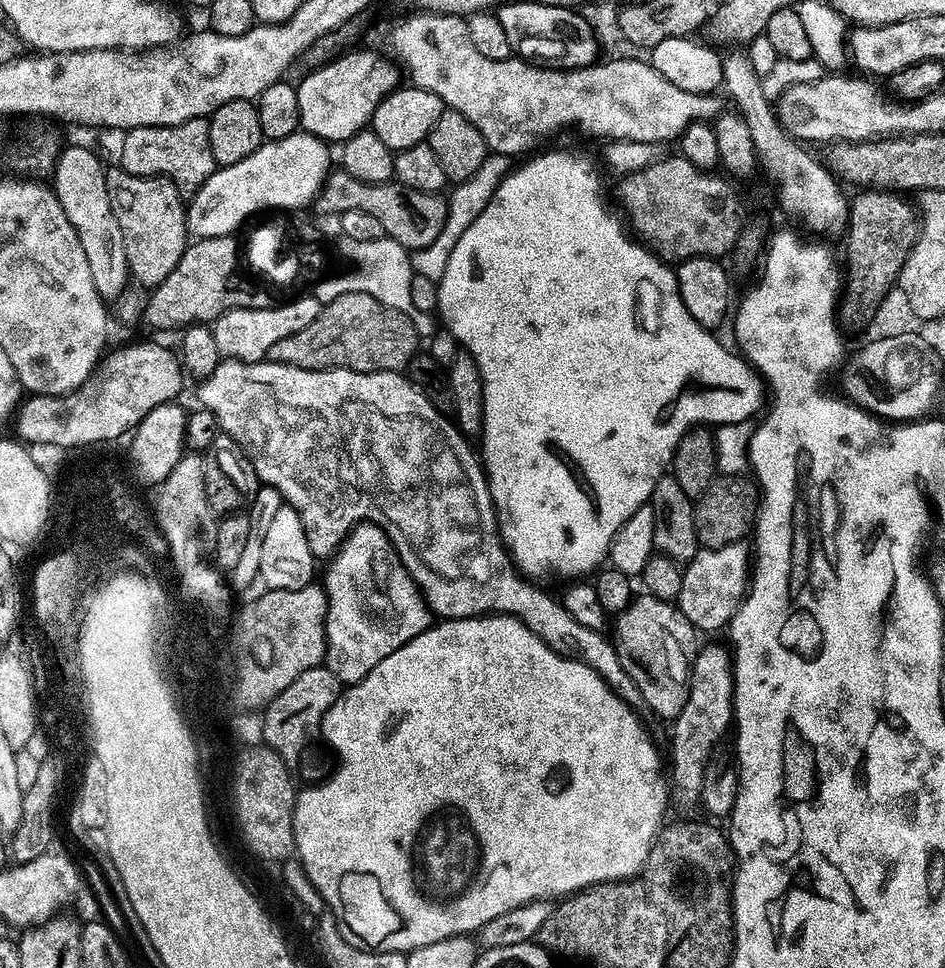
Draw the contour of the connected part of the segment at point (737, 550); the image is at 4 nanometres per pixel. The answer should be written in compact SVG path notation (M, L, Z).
M747 543L718 550L703 549L685 569L678 607L699 633L723 631L731 625L737 610L744 603L750 590L751 577L752 552Z

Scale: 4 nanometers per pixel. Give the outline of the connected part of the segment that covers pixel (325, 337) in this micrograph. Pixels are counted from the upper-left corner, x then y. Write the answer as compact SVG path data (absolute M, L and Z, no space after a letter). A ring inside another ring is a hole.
M354 293L323 305L320 316L306 330L278 342L268 360L307 372L329 372L335 368L351 372L403 373L417 355L422 338L411 317L391 309L369 294Z

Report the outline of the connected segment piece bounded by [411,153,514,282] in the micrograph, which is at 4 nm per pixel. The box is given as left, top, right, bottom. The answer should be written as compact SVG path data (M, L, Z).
M491 153L486 162L479 168L478 174L474 178L461 181L455 188L453 194L449 195L449 216L445 228L436 242L417 252L411 253L412 270L415 275L430 278L439 281L444 277L446 266L449 262L449 256L453 252L454 246L461 240L463 234L469 230L470 226L478 220L485 212L486 206L493 200L494 194L500 188L501 182L505 176L509 175L514 168L514 162L511 157Z

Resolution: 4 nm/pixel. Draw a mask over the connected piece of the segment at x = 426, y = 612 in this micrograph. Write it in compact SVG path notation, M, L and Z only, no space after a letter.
M360 524L344 541L339 552L327 565L322 587L328 594L328 659L326 666L339 678L341 685L360 684L390 654L402 650L414 638L427 632L434 624L434 613L428 607L423 595L407 596L400 587L409 583L410 573L403 560L394 558L394 544L387 532L374 524Z

